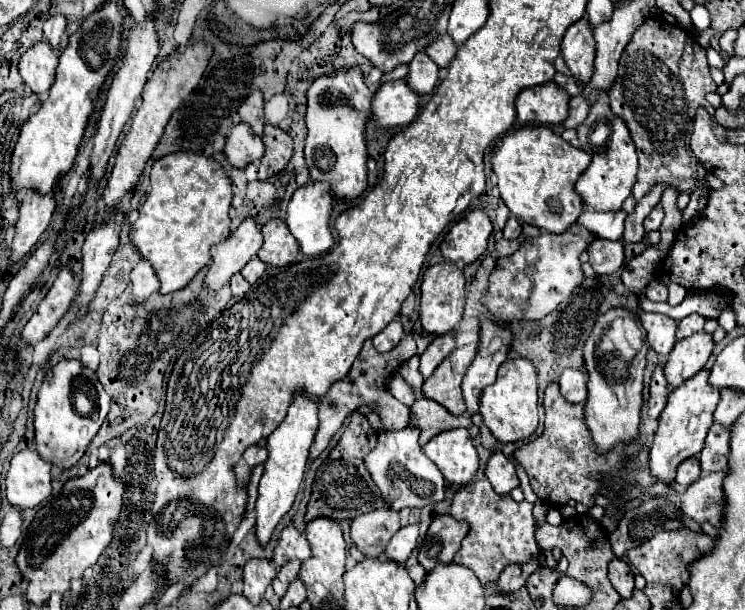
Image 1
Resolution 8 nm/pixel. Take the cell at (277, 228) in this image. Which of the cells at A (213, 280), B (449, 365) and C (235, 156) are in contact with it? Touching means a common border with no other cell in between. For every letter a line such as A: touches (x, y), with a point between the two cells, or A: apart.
A: touches (262, 240)
B: apart
C: apart

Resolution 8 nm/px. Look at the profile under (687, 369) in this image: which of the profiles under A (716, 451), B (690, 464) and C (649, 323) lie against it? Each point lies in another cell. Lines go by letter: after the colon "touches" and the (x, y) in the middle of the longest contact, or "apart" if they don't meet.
A: apart
B: apart
C: touches (670, 350)

